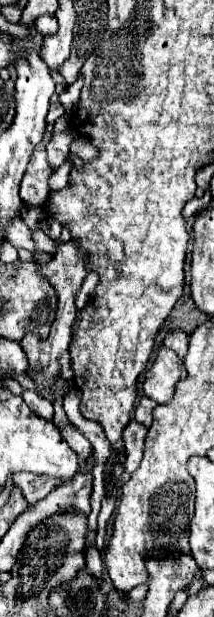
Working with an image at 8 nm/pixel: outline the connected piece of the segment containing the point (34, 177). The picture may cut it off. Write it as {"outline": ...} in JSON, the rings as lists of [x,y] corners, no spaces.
{"outline":[[[48,135],[42,139],[42,143],[38,143],[38,147],[32,151],[32,157],[30,157],[30,163],[28,163],[28,169],[22,177],[22,183],[20,183],[20,197],[26,205],[48,205],[48,199],[50,199],[50,185],[48,185],[48,179],[50,175],[54,173],[54,169],[50,167],[48,159],[46,159],[46,143],[48,143]]]}

